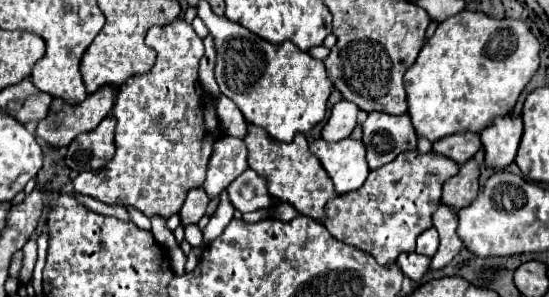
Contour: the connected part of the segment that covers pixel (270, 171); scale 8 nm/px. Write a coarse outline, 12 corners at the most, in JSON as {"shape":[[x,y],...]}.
{"shape":[[248,125],[250,169],[272,197],[326,219],[336,197],[304,135],[292,143]]}

